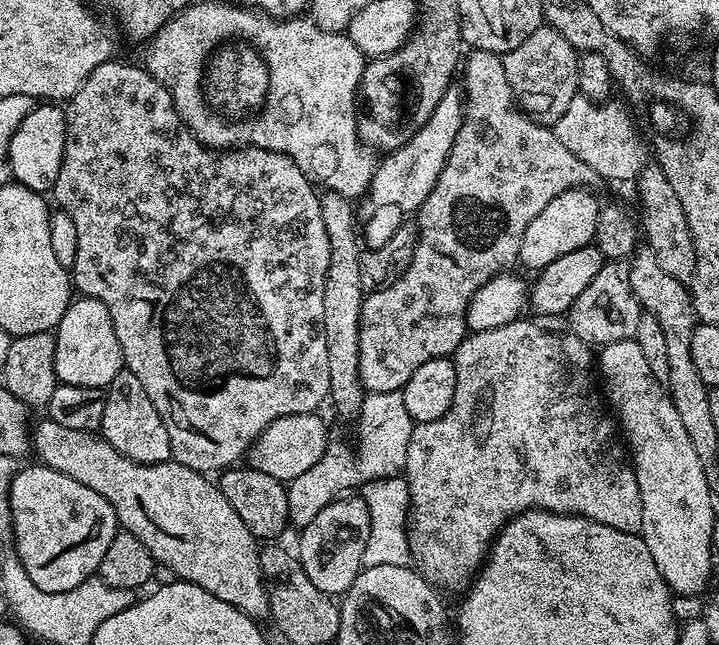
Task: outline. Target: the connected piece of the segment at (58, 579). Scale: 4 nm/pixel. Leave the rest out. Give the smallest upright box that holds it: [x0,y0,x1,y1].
[12,462,116,590]

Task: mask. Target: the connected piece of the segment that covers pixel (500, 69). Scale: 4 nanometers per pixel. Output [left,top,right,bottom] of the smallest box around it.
[358,48,602,393]

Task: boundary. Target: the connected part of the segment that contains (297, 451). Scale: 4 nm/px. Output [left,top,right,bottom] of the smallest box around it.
[246,412,329,482]

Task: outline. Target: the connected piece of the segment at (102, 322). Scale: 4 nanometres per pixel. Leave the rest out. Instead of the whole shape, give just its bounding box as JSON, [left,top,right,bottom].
[54,296,124,389]

